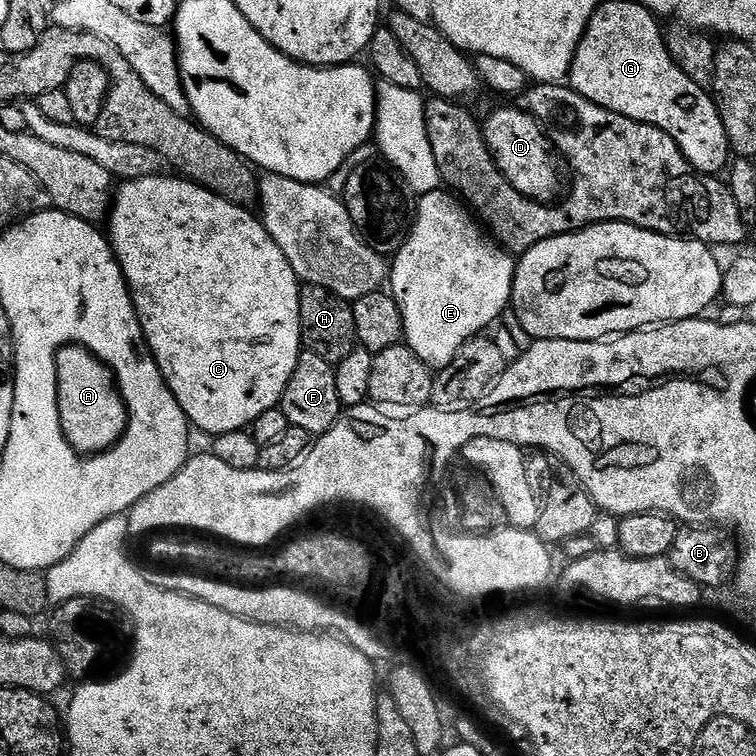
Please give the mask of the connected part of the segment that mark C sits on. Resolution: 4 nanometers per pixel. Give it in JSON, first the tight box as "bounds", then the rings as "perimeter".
{"bounds":[106,174,302,438],"perimeter":[[[161,174],[137,180],[126,180],[115,189],[106,221],[108,242],[112,246],[116,261],[120,263],[120,269],[128,284],[128,293],[132,295],[144,337],[154,354],[154,362],[158,362],[158,370],[162,370],[162,378],[166,386],[170,386],[174,398],[178,398],[178,406],[182,406],[189,425],[195,431],[197,428],[200,432],[209,432],[209,437],[212,438],[231,432],[242,432],[251,429],[252,423],[262,418],[266,410],[279,405],[282,394],[290,382],[290,374],[294,374],[294,366],[298,366],[298,358],[302,351],[300,339],[300,289],[302,284],[296,271],[290,266],[286,254],[278,250],[278,246],[272,241],[264,225],[253,213],[252,216],[248,213],[251,211],[247,207],[231,204],[226,198],[206,190],[201,184],[193,184],[187,178],[181,178],[176,174],[168,175]]]}

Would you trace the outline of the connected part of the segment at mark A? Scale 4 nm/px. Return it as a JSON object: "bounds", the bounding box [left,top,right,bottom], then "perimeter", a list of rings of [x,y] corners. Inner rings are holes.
{"bounds":[56,345,128,455],"perimeter":[[[68,345],[57,354],[56,397],[64,437],[80,455],[107,452],[124,436],[128,410],[116,387],[115,376],[88,349]]]}

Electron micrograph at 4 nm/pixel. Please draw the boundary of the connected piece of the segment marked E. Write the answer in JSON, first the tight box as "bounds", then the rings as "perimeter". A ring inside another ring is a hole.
{"bounds":[390,191,517,368],"perimeter":[[[451,191],[423,193],[416,206],[416,225],[390,264],[390,295],[402,310],[403,343],[414,350],[414,354],[418,354],[429,368],[445,368],[467,340],[488,330],[484,328],[491,329],[510,308],[516,265],[517,261],[489,239],[477,217]]]}

